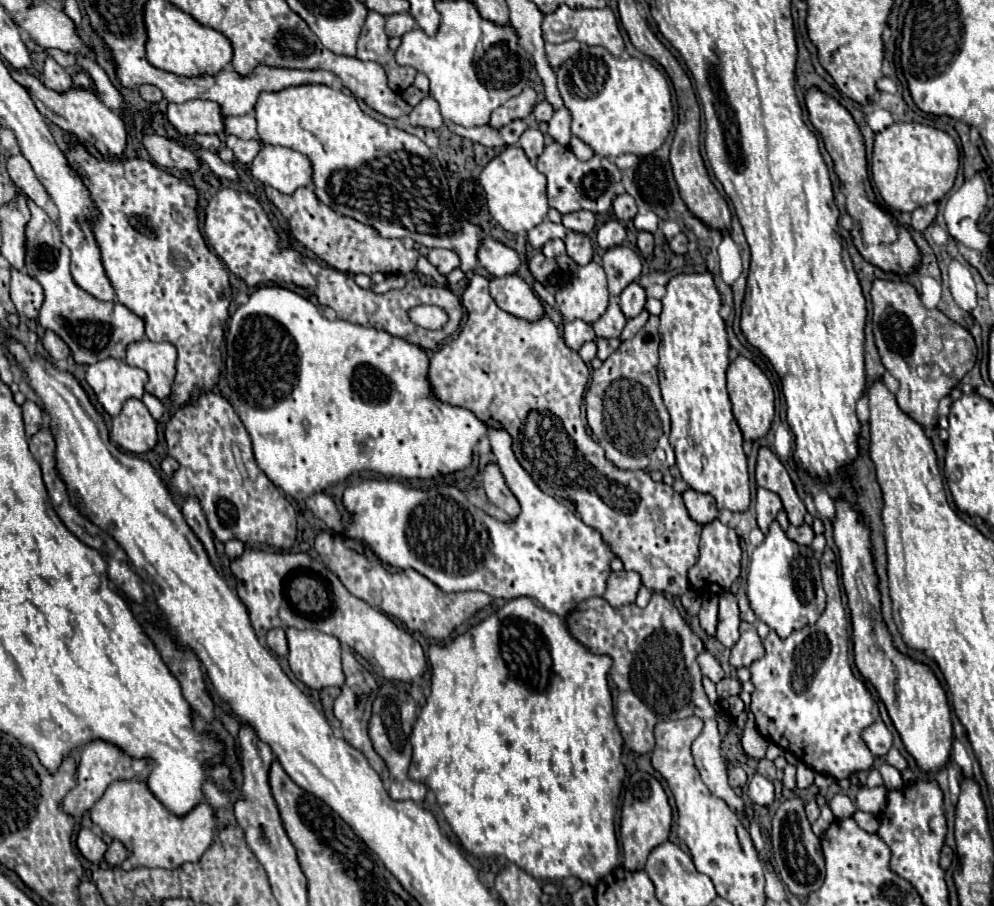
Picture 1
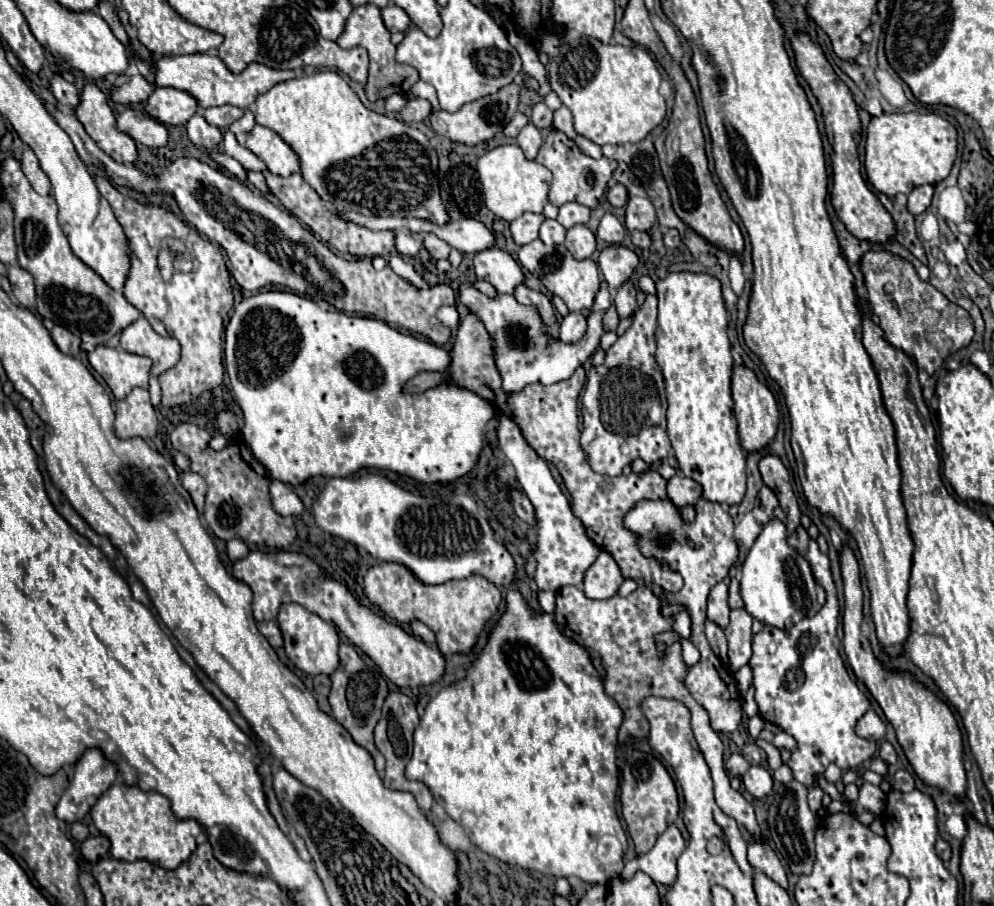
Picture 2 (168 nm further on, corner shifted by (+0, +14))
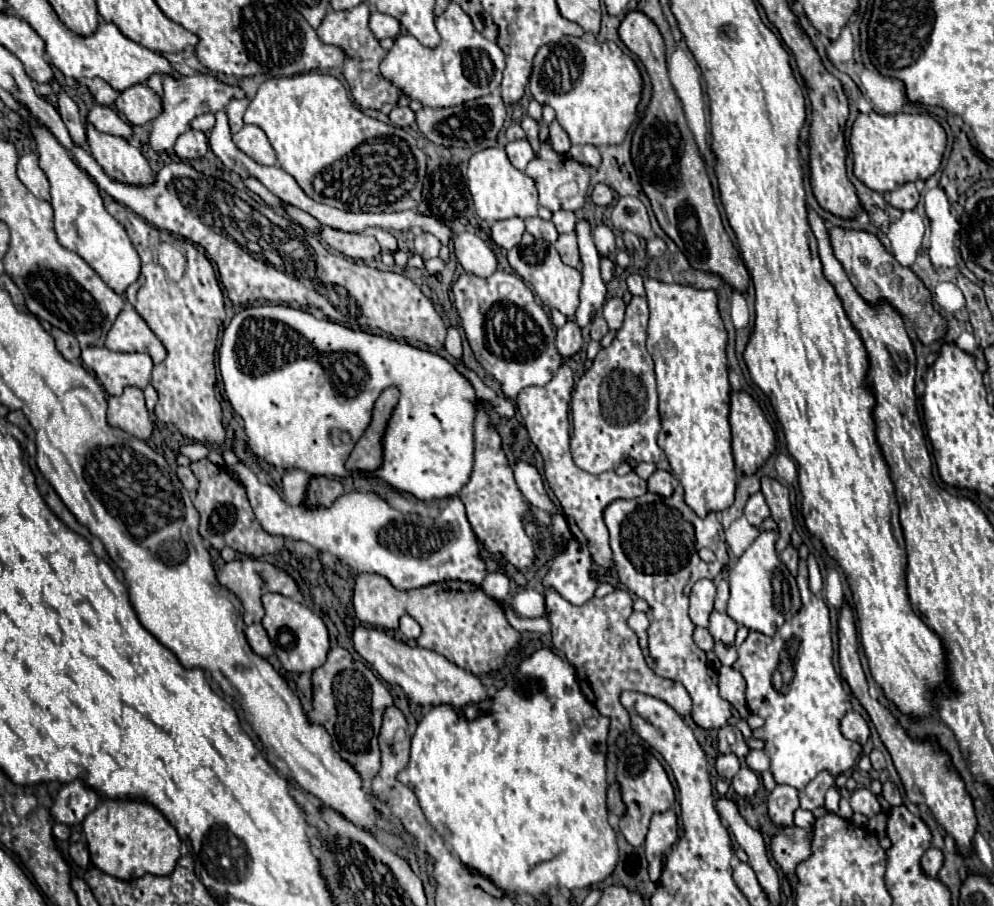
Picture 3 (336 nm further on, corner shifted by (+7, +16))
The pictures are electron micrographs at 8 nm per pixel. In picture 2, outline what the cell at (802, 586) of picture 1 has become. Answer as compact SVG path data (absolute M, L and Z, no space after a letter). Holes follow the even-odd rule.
M772 518L762 528L758 540L750 548L742 564L740 594L744 600L744 610L752 618L774 628L790 628L796 622L814 616L826 602L826 594L812 578L804 556L796 554L796 550L786 544L786 526L778 518Z

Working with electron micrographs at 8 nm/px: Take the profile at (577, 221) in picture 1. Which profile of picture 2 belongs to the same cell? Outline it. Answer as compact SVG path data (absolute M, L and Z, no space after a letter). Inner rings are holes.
M568 202L564 206L560 206L560 214L558 214L558 222L568 230L576 224L586 224L590 218L590 208L580 206L578 202Z

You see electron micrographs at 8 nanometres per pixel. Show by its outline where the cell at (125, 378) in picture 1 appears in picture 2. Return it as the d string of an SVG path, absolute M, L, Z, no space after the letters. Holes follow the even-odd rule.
M98 346L88 354L92 368L106 380L112 394L122 400L132 388L148 388L152 360L120 348Z

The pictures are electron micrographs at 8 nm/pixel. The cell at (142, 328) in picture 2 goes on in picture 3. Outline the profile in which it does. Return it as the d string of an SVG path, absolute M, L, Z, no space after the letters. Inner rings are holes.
M127 306L117 316L107 334L105 346L113 352L147 352L155 364L163 362L167 356L161 340L151 332L147 322L135 312L133 306Z

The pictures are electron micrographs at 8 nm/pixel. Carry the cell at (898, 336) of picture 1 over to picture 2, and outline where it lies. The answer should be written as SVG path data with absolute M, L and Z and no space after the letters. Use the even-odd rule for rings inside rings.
M868 250L860 258L860 268L864 274L870 308L884 330L886 340L914 356L918 368L936 372L946 356L970 344L974 336L974 322L970 314L964 308L952 304L930 282L920 280L908 260L888 250Z

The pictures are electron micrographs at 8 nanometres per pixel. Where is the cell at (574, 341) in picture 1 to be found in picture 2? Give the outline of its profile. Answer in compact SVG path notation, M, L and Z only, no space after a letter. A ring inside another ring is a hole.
M570 312L560 324L558 338L566 344L574 344L584 336L584 332L586 332L586 318L580 312Z

